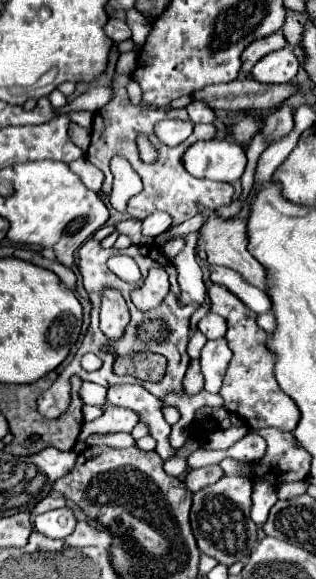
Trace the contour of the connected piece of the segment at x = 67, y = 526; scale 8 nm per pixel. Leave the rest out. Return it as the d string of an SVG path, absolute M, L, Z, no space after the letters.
M69 506L39 514L35 518L35 530L47 538L53 538L53 540L69 536L75 530L75 524L77 524L77 520Z

